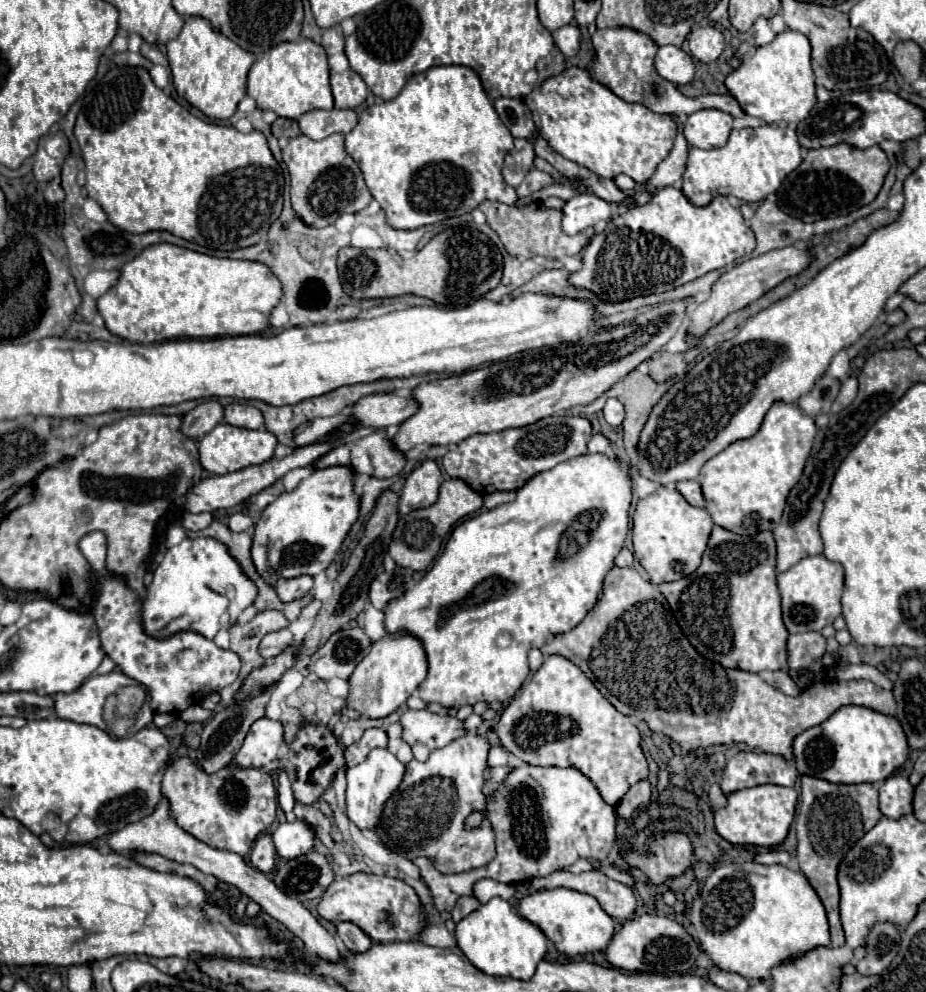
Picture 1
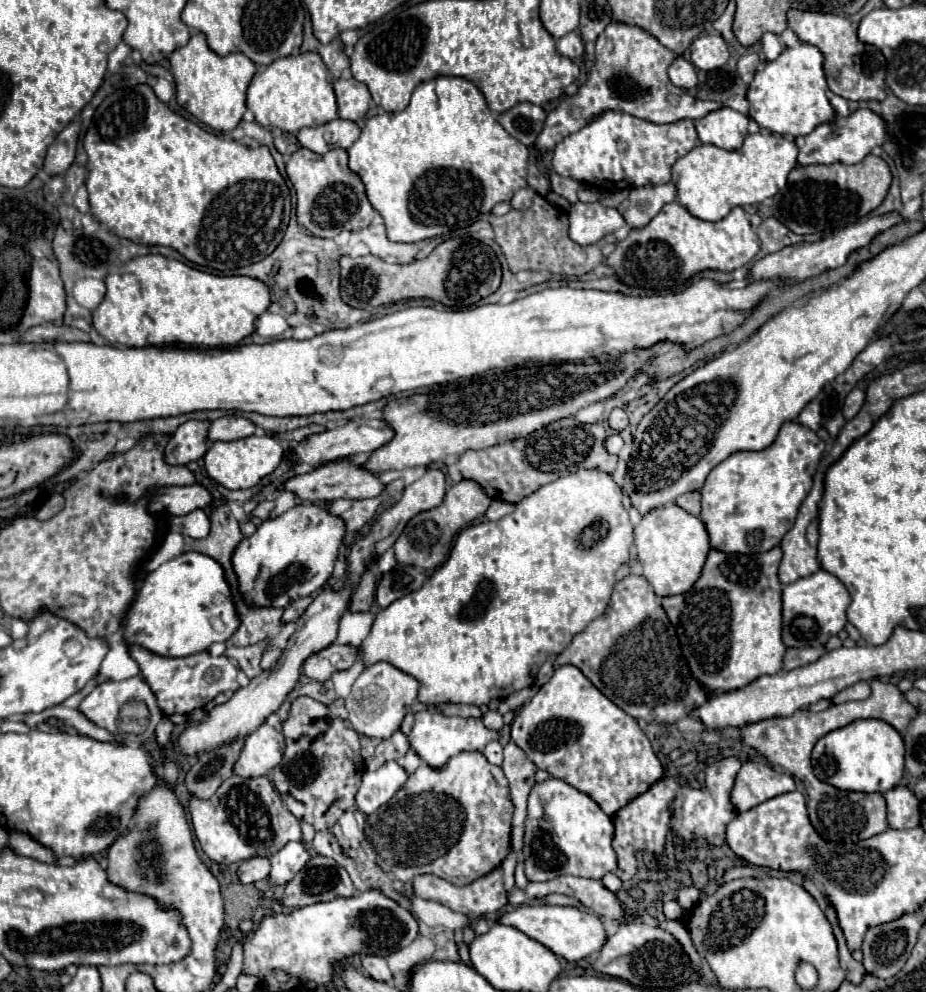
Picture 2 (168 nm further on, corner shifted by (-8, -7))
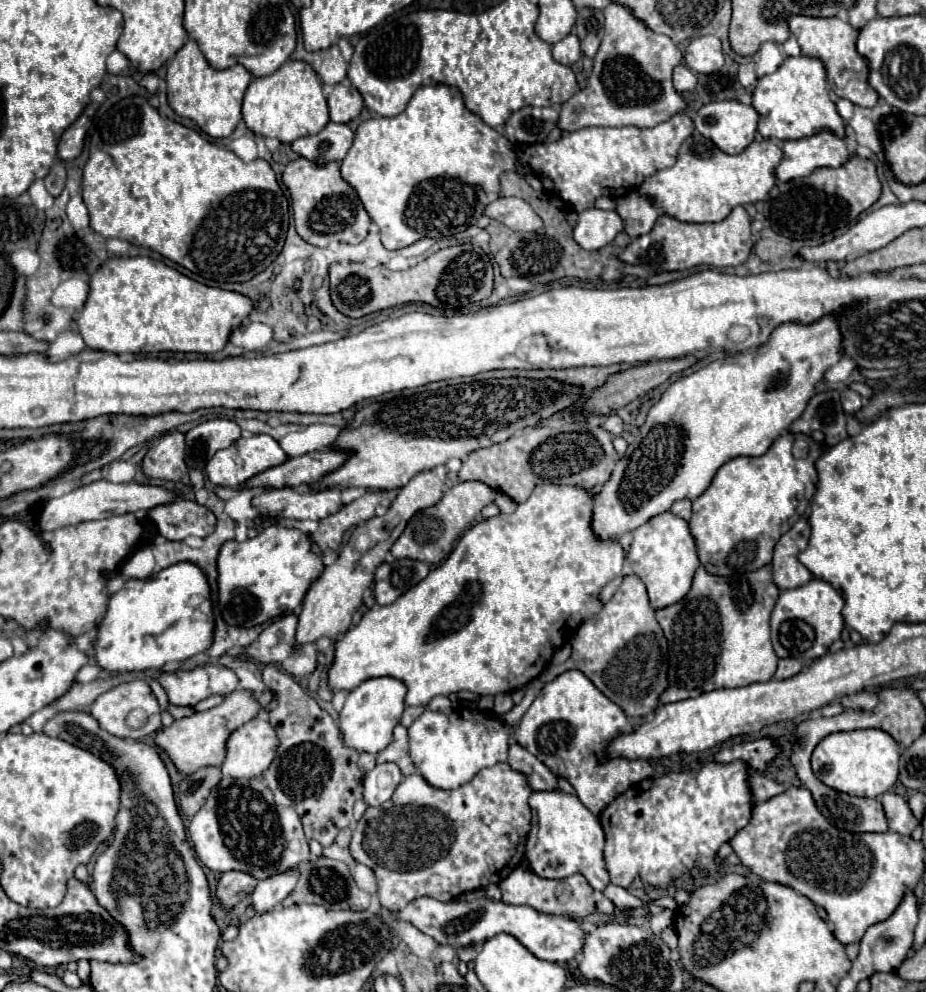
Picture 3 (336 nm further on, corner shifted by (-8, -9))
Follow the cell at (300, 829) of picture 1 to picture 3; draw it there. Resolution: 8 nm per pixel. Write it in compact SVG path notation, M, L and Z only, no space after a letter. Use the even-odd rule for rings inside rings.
M291 867L283 873L261 879L253 891L253 909L257 913L265 913L281 905L281 901L289 895L289 891L293 891L297 879L299 879L299 867Z

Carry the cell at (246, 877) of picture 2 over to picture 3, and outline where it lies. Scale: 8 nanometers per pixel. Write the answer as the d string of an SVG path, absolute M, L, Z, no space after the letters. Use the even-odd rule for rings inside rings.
M227 871L221 875L217 885L217 897L223 907L235 907L245 899L257 885L257 879L243 871Z

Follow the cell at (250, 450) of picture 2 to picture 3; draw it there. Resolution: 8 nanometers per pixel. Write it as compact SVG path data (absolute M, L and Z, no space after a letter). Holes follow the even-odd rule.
M253 435L249 439L237 439L231 447L217 451L211 461L205 467L207 479L213 485L223 485L223 487L239 487L245 481L249 481L251 477L263 473L269 467L275 467L277 463L283 463L287 459L287 453L279 447L279 443L269 437L269 435Z

